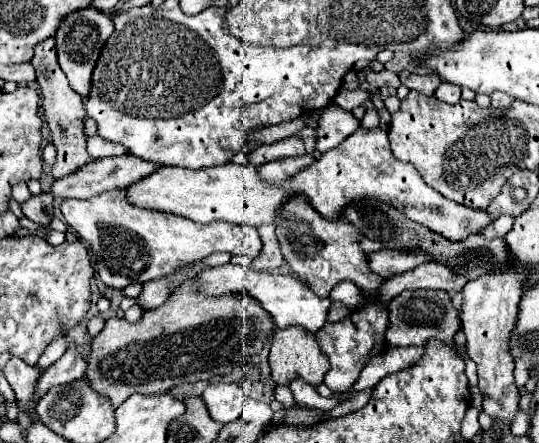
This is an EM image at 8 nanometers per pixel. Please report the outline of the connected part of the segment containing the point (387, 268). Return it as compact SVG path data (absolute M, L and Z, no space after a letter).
M382 250L368 254L368 268L378 274L380 278L390 278L394 274L406 272L410 268L416 268L418 264L428 262L430 256L422 250L414 252L398 252L398 250Z

